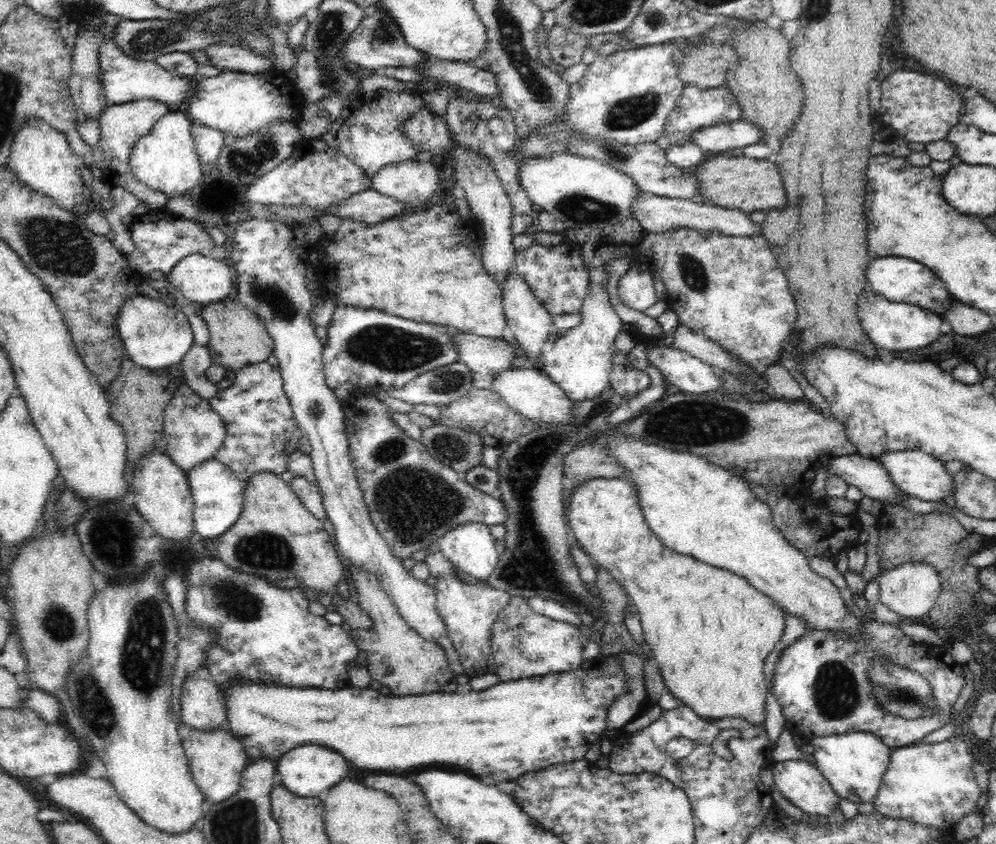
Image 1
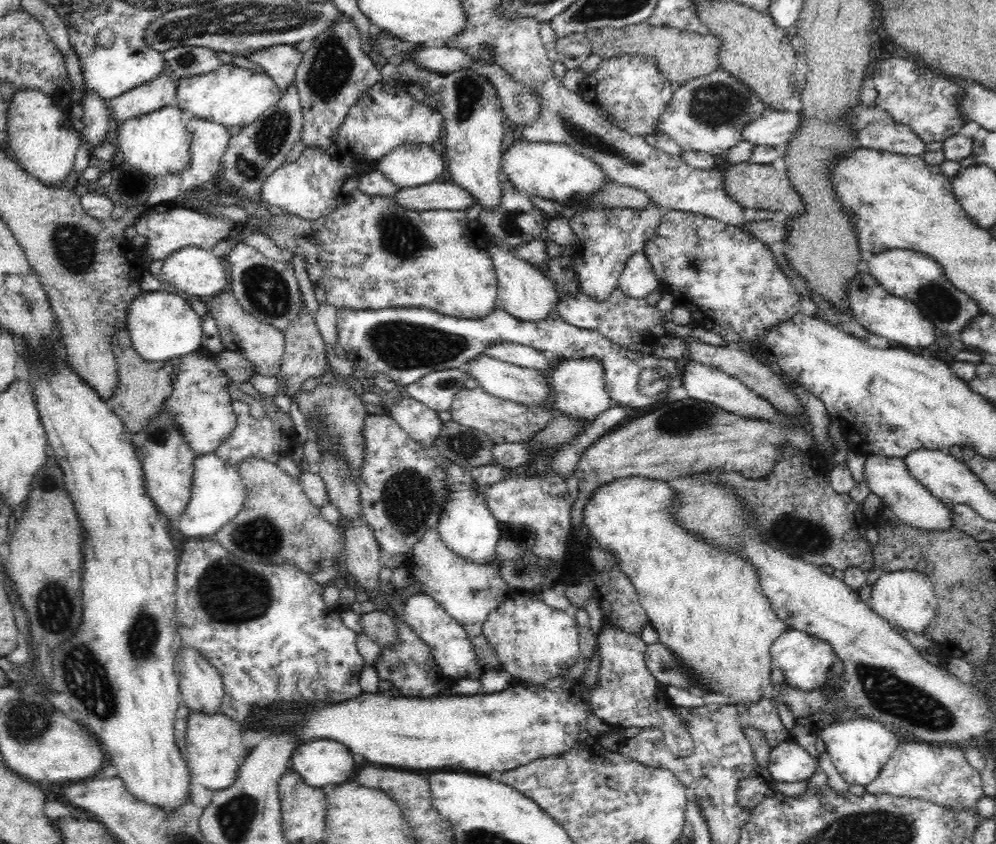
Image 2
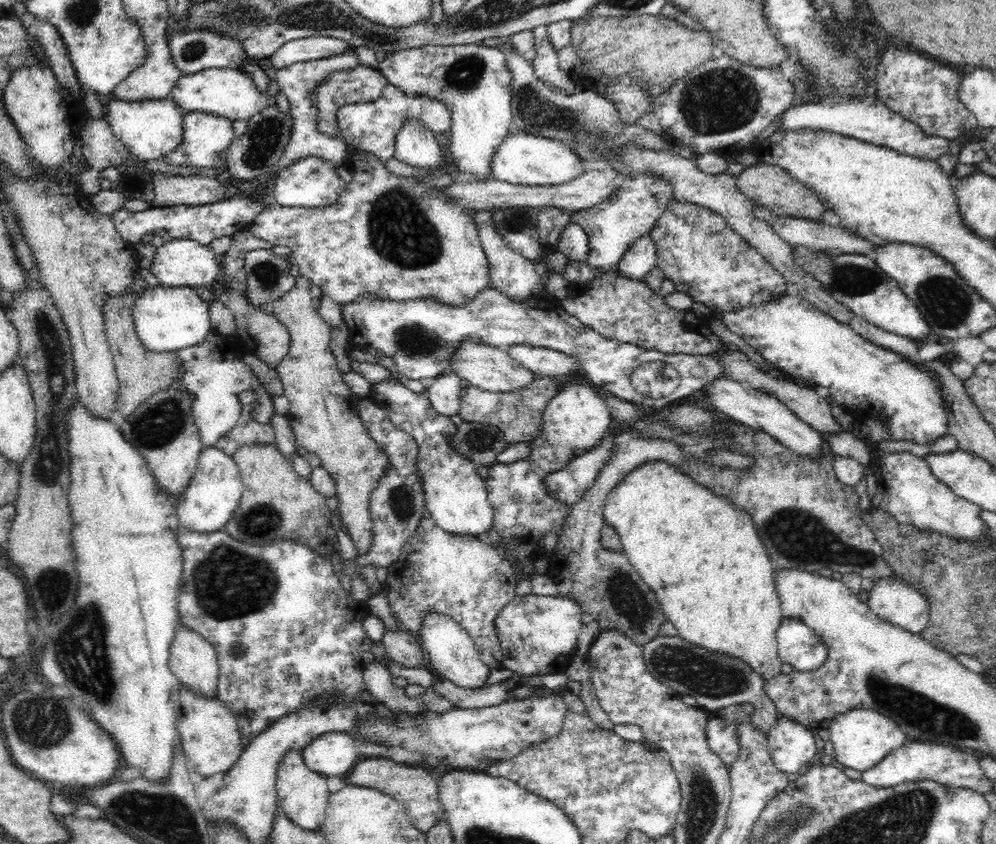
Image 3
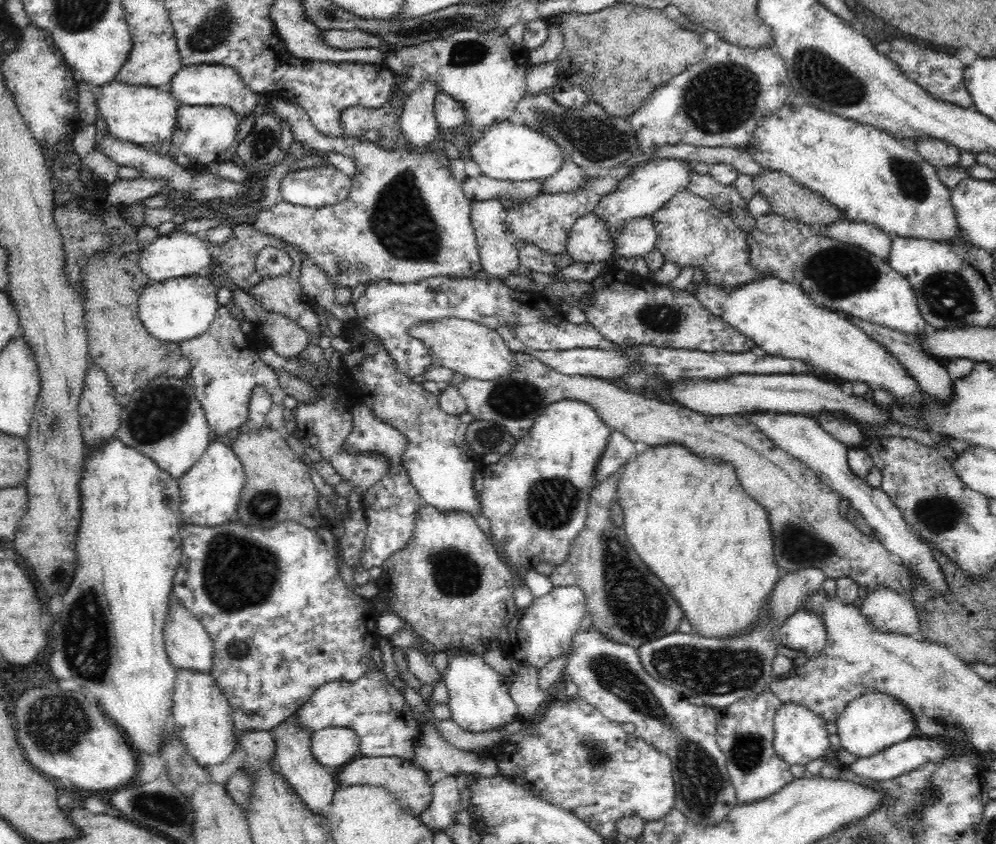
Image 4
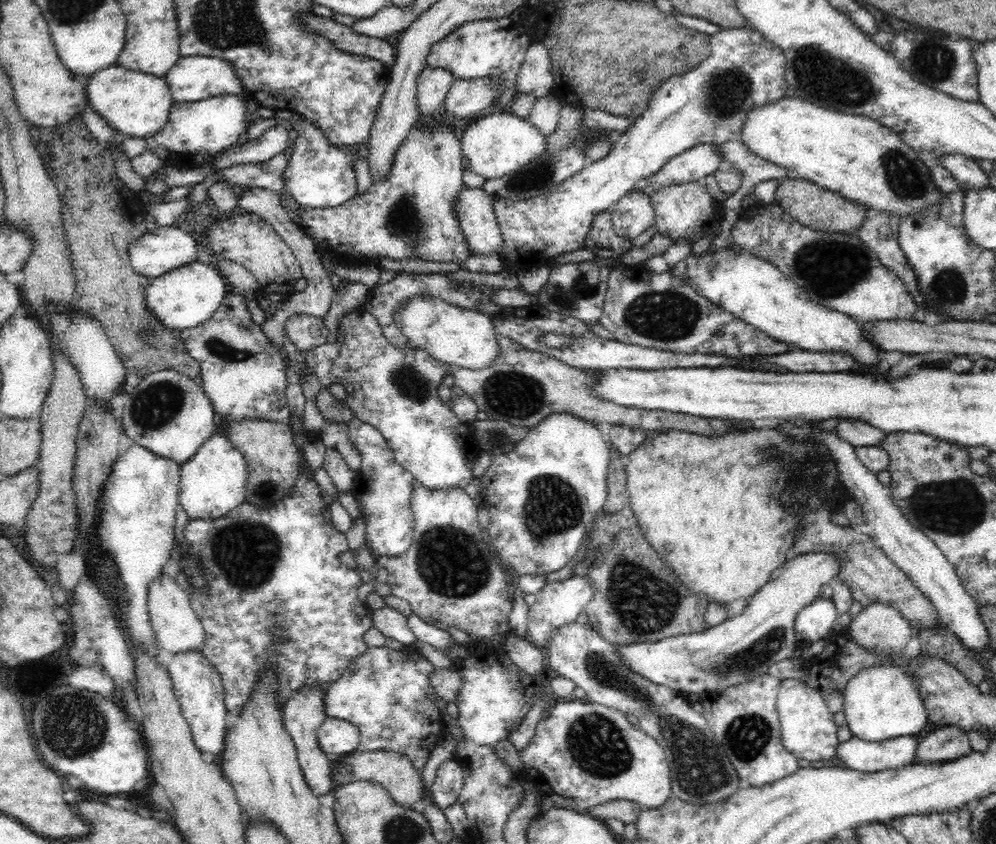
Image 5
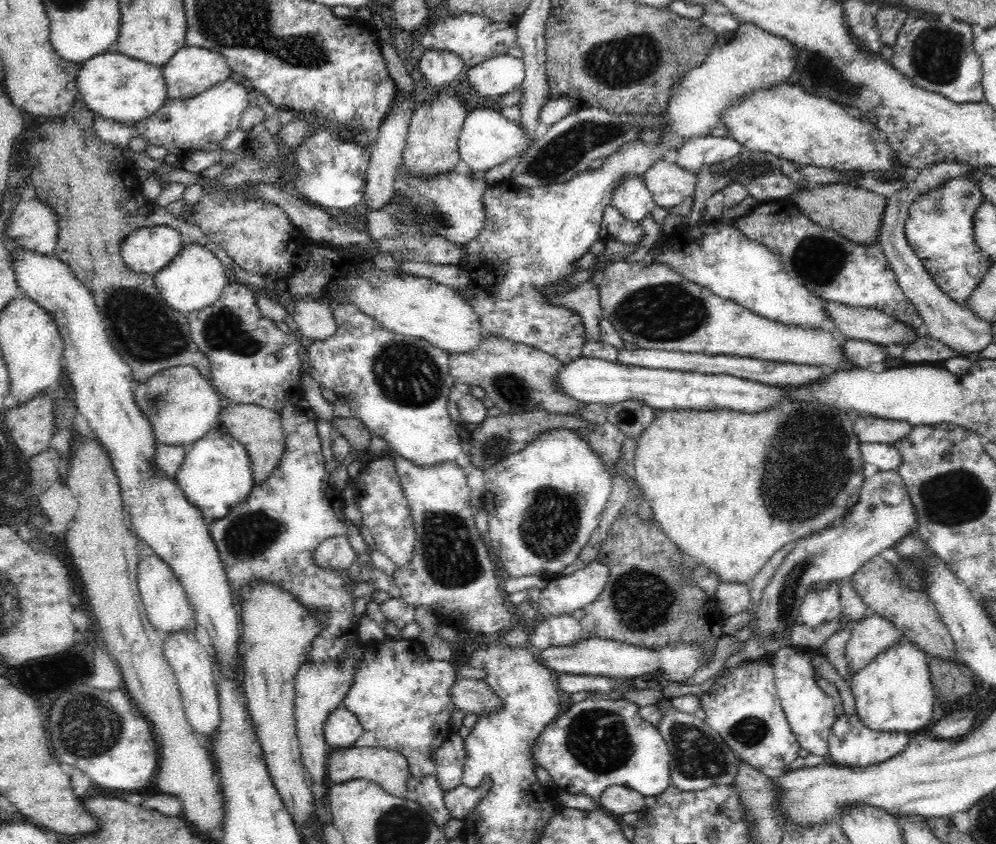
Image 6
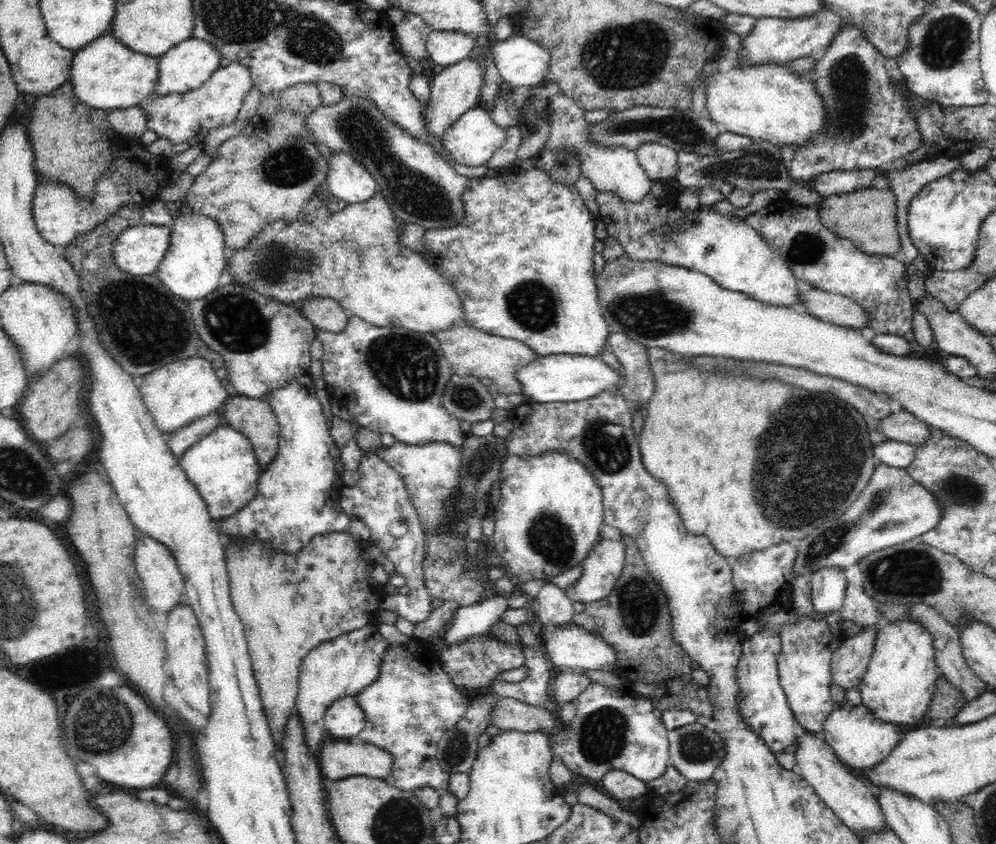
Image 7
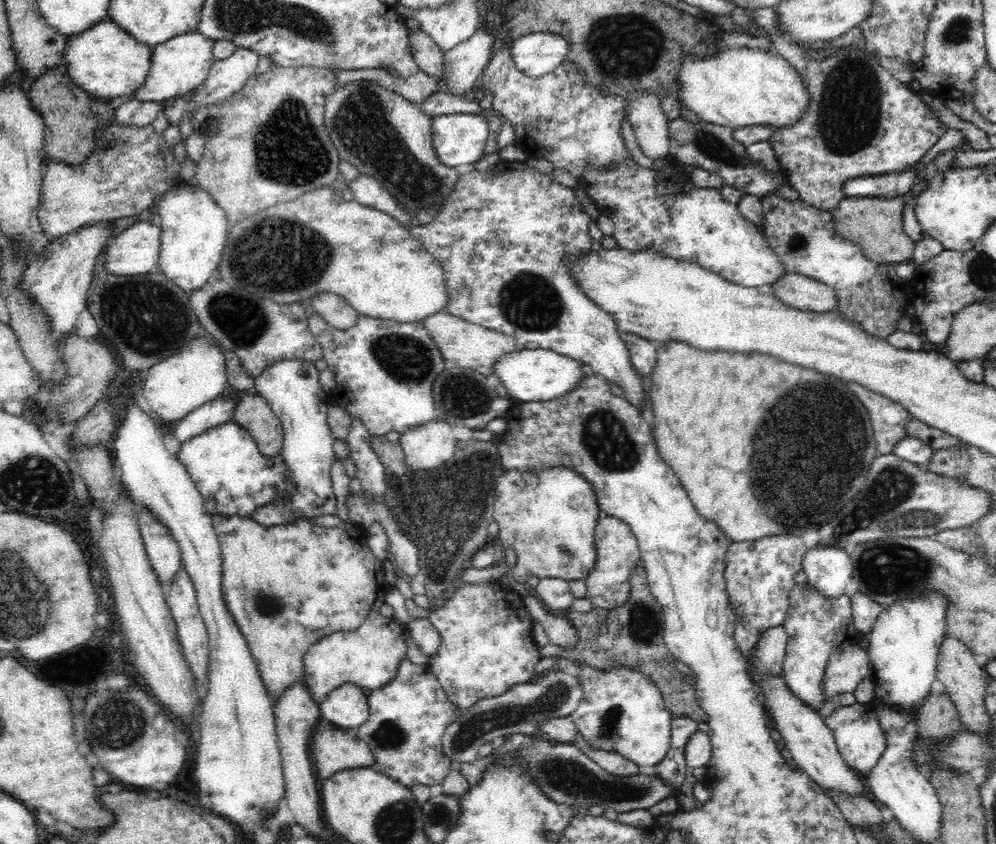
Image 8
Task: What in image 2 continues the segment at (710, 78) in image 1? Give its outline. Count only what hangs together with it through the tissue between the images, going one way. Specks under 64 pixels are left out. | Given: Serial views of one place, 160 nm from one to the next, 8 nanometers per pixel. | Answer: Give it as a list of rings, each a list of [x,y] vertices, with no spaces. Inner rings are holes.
[[[647,21],[625,28],[602,28],[587,30],[587,40],[590,42],[592,55],[597,54],[604,60],[612,60],[618,56],[646,56],[657,62],[657,68],[666,81],[675,87],[692,78],[706,76],[719,70],[719,53],[721,41],[713,35],[681,31],[670,27],[654,27]]]

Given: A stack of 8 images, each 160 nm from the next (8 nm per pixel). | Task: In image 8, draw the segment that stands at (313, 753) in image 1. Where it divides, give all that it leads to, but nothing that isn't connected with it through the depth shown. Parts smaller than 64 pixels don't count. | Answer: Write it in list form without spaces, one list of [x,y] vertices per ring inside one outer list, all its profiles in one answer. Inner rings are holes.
[[[342,684],[330,691],[324,702],[320,702],[321,721],[342,730],[356,728],[369,717],[368,695],[371,690],[355,684]]]

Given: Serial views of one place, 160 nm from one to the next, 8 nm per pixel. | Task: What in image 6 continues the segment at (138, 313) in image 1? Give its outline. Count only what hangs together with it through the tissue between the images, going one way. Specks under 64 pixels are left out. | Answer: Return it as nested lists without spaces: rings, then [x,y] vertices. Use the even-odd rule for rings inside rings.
[[[184,239],[180,252],[154,275],[154,282],[166,304],[176,312],[198,312],[215,304],[224,287],[232,280],[228,269],[215,255],[211,245],[196,244]]]

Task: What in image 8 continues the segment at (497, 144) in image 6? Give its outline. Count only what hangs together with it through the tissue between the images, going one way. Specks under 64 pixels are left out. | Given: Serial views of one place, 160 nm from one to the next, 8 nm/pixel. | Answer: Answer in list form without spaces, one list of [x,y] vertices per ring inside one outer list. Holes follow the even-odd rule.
[[[476,113],[438,114],[431,122],[432,147],[444,166],[454,169],[456,166],[474,164],[482,158],[489,138],[489,122],[484,115]]]

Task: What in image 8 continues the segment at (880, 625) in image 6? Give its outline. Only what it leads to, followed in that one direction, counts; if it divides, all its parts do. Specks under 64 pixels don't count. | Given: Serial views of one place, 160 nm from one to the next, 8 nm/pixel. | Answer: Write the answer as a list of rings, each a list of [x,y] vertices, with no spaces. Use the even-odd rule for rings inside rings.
[[[858,645],[846,646],[828,659],[822,678],[824,695],[832,696],[844,692],[854,692],[859,682],[864,680],[869,669],[869,653]]]

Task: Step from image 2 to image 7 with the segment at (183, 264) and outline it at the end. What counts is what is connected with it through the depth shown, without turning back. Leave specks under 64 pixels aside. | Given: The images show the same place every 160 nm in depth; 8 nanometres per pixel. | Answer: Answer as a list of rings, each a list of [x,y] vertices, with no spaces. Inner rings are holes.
[[[138,224],[124,229],[114,241],[114,264],[132,276],[152,274],[168,250],[172,229],[169,226]]]

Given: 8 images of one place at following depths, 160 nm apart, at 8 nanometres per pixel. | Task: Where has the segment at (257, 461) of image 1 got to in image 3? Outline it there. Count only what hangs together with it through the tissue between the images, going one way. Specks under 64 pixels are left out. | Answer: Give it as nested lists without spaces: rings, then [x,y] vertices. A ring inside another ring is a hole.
[[[244,390],[238,395],[241,412],[232,430],[220,437],[215,444],[224,454],[233,456],[244,444],[271,444],[277,446],[276,433],[271,423],[264,424],[253,419],[253,406],[257,401],[254,390]]]

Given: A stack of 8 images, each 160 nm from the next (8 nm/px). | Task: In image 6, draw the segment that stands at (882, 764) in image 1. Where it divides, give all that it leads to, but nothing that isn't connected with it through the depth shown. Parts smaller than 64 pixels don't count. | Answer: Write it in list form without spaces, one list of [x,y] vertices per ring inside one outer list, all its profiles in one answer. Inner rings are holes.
[[[902,638],[885,652],[880,652],[860,672],[855,672],[851,676],[851,693],[861,723],[876,732],[912,732],[928,728],[933,723],[936,701],[929,660],[930,656],[922,649]]]

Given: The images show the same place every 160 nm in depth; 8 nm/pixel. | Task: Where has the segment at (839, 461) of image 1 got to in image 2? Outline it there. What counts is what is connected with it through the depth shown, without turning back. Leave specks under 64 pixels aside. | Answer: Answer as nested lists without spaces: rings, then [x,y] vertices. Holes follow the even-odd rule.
[[[867,456],[862,474],[871,494],[880,497],[882,504],[890,508],[902,523],[922,530],[950,530],[950,527],[954,527],[953,510],[948,510],[948,504],[934,498],[927,488],[913,478],[903,458]]]

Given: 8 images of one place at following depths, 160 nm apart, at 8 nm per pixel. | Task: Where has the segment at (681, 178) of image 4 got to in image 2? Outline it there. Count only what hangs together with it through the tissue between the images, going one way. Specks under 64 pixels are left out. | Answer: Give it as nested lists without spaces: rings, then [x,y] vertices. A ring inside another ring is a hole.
[[[651,201],[644,210],[595,208],[576,213],[568,219],[575,234],[573,256],[581,291],[596,303],[608,301],[614,288],[617,288],[621,270],[625,267],[628,257],[638,250],[643,250],[646,242],[654,236],[664,211],[665,209]]]

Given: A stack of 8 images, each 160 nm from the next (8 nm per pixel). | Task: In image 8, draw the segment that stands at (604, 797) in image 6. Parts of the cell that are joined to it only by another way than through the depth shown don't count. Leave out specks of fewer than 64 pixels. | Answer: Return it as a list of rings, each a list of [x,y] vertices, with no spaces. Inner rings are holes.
[[[580,731],[576,733],[574,745],[612,776],[634,776],[634,774],[640,774],[639,766],[630,762],[630,760],[624,758],[621,754],[592,748],[584,740]]]

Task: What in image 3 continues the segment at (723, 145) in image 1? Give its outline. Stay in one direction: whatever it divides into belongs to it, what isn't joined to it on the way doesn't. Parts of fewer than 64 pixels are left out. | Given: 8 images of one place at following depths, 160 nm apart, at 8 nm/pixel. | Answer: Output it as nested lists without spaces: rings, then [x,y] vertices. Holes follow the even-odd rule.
[[[873,96],[866,98],[852,98],[843,100],[839,104],[827,105],[823,102],[817,104],[800,104],[786,109],[778,120],[777,131],[785,130],[825,130],[826,132],[837,132],[842,136],[851,136],[862,142],[869,142],[876,146],[885,146],[896,152],[908,154],[915,157],[923,157],[924,160],[938,160],[944,153],[948,153],[951,140],[941,136],[928,136],[915,123],[902,118],[902,116],[892,112],[882,102]]]

